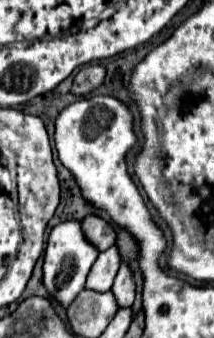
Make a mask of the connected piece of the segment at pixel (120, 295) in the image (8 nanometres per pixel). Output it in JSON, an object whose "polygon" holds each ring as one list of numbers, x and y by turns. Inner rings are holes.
{"polygon":[[127,261,121,263,121,269,115,277,111,291,115,293,119,307,131,307,133,305,135,295,137,295,137,285,135,285,135,277,133,277,133,271,131,271]]}

